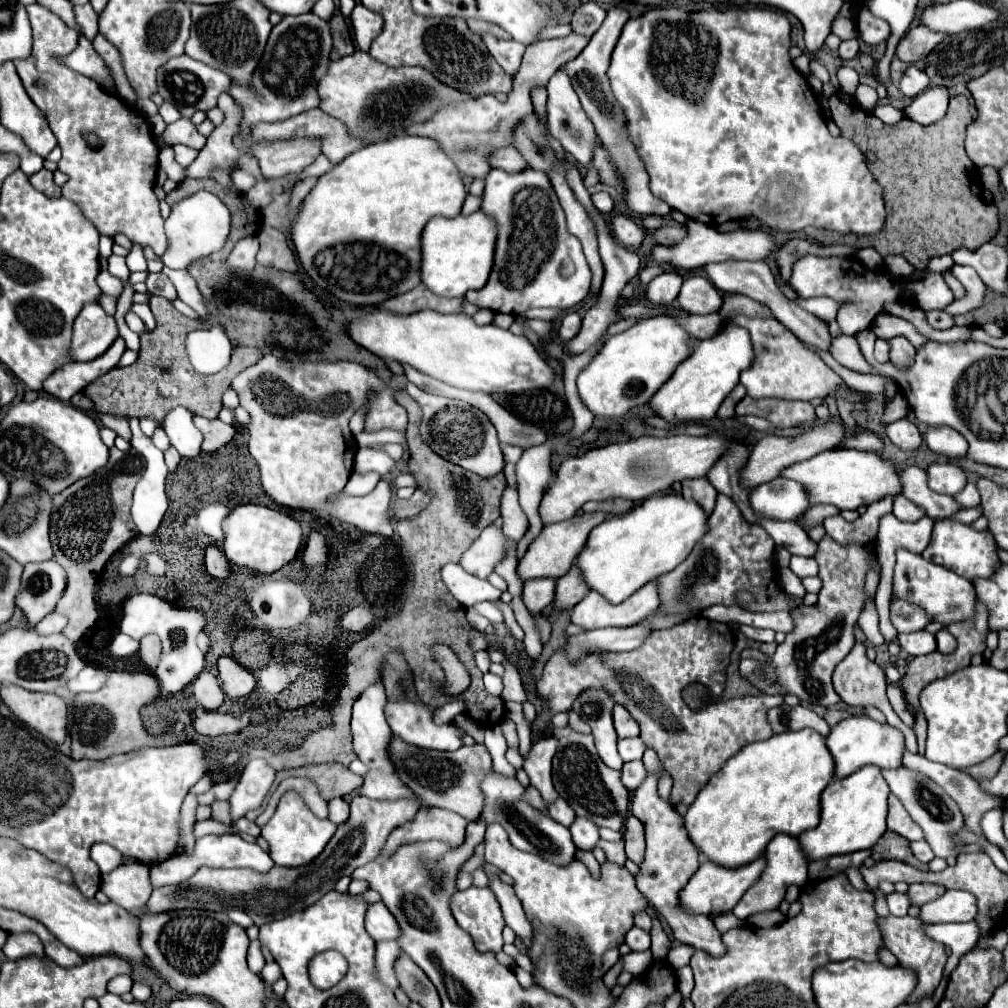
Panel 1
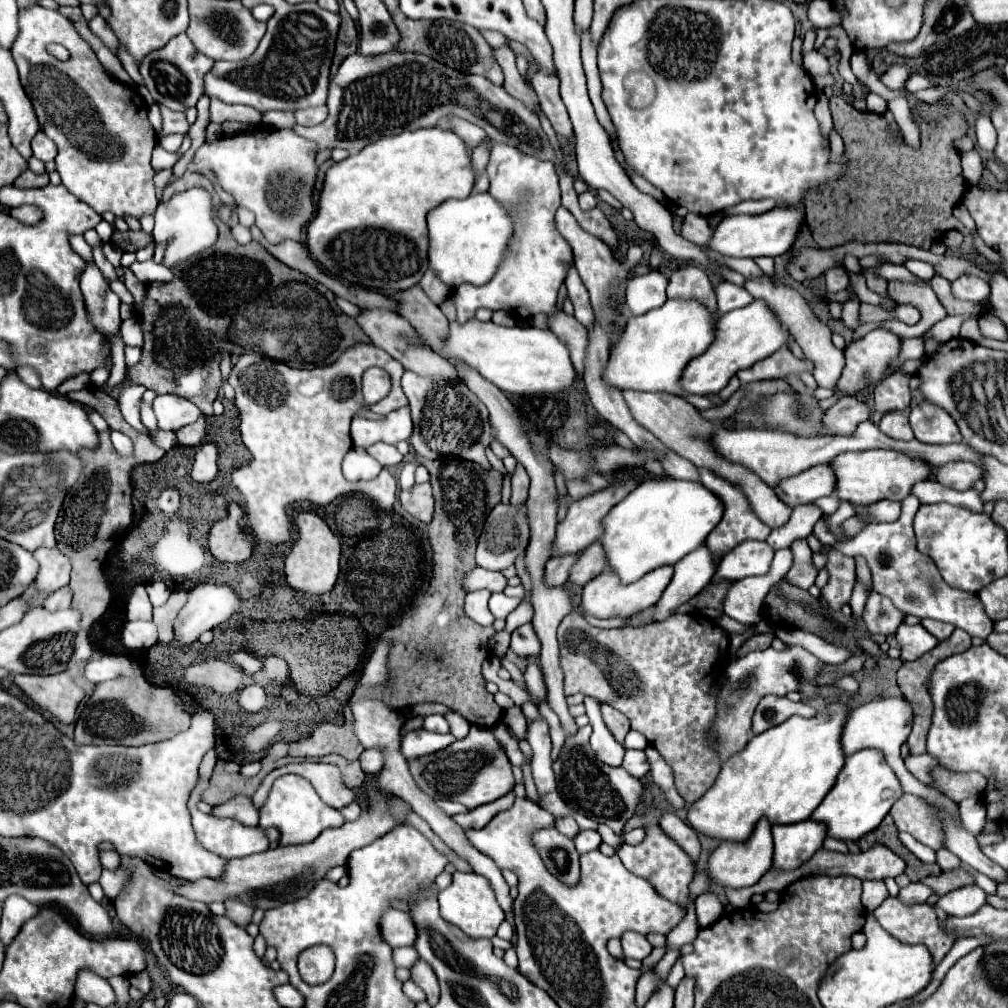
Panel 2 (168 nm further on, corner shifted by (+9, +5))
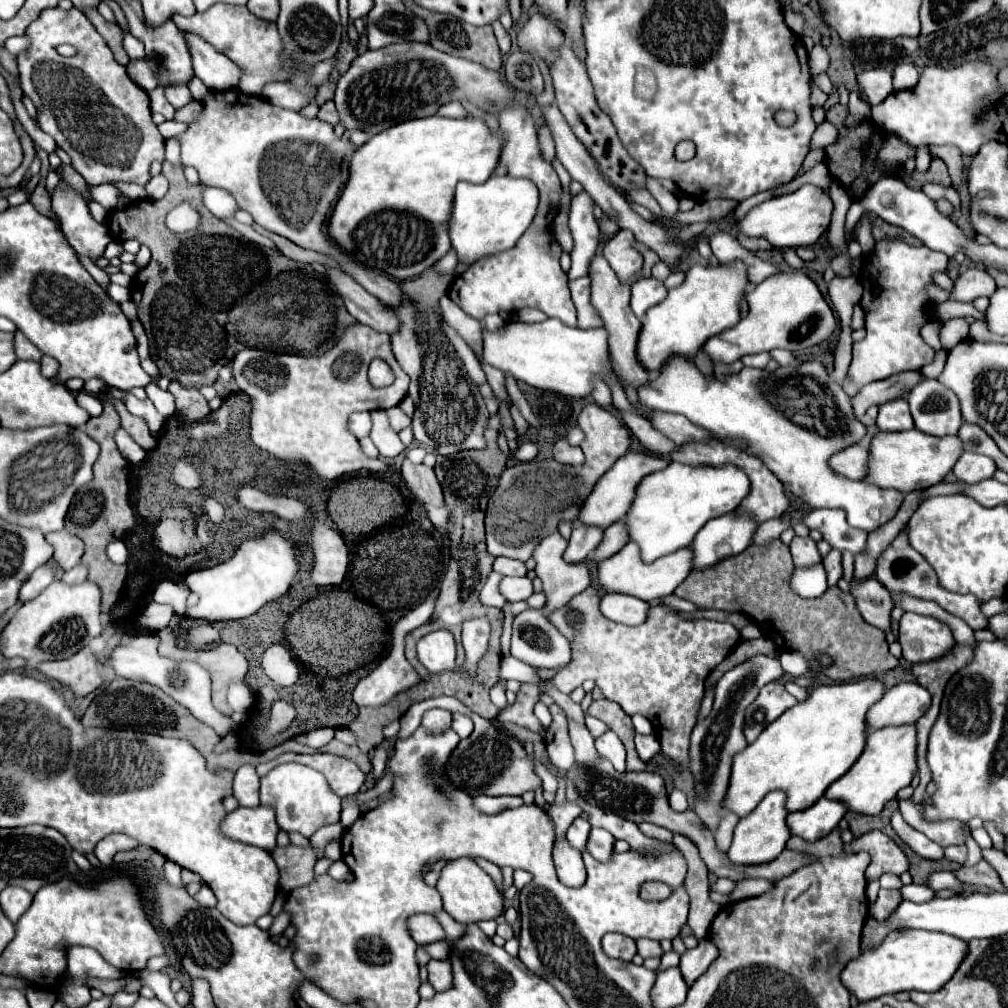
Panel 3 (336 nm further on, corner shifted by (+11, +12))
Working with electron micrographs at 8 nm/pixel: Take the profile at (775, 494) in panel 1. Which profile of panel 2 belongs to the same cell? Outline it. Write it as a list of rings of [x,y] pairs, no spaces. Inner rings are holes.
[[[816,465],[798,473],[798,477],[786,477],[786,481],[778,481],[778,485],[774,485],[772,489],[782,497],[782,501],[786,501],[786,505],[796,507],[814,503],[816,499],[826,495],[834,495],[834,483],[836,481],[830,467]]]

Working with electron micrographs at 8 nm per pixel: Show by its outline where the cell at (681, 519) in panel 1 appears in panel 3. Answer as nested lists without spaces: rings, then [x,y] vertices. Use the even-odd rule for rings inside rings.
[[[670,462],[668,468],[650,474],[640,482],[632,508],[626,514],[628,534],[640,546],[642,560],[654,562],[692,544],[698,530],[712,518],[728,514],[748,496],[748,476],[738,466],[688,466]]]

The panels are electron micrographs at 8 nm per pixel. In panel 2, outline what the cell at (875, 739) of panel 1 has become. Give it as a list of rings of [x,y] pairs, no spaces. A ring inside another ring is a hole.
[[[892,697],[892,699],[878,699],[878,701],[870,701],[866,705],[860,705],[856,709],[852,709],[844,721],[844,727],[842,727],[842,735],[840,735],[840,743],[842,743],[842,749],[844,749],[844,755],[852,755],[856,751],[862,751],[862,749],[878,749],[882,751],[882,755],[886,757],[886,763],[890,767],[894,767],[894,773],[902,785],[902,789],[906,793],[912,793],[916,797],[926,797],[928,801],[932,801],[934,805],[944,805],[948,811],[952,813],[958,813],[958,805],[954,801],[950,801],[946,795],[940,795],[938,791],[922,785],[918,779],[914,779],[908,769],[904,767],[904,761],[900,757],[900,747],[902,743],[908,739],[910,735],[910,729],[912,729],[912,709],[910,709],[910,703],[902,697]]]

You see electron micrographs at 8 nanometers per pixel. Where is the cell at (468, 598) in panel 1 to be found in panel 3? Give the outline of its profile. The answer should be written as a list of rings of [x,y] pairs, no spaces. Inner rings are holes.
[[[504,556],[496,558],[494,570],[504,574],[504,576],[526,576],[528,574],[528,568],[524,562],[514,560],[514,558],[504,558]]]

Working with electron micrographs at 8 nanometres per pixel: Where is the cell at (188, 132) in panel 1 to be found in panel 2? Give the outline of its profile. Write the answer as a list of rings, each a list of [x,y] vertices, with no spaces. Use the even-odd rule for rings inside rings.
[[[160,107],[160,109],[162,109],[162,129],[158,131],[158,139],[172,135],[172,133],[182,133],[182,135],[188,133],[190,125],[188,125],[184,113],[176,113],[166,107]]]

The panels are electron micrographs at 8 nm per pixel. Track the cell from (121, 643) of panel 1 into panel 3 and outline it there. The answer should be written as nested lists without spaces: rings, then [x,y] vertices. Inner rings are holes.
[[[152,602],[144,610],[144,614],[138,618],[138,624],[148,628],[148,630],[160,630],[160,628],[164,628],[170,622],[172,616],[174,616],[174,608],[170,604],[156,604],[156,602]]]

